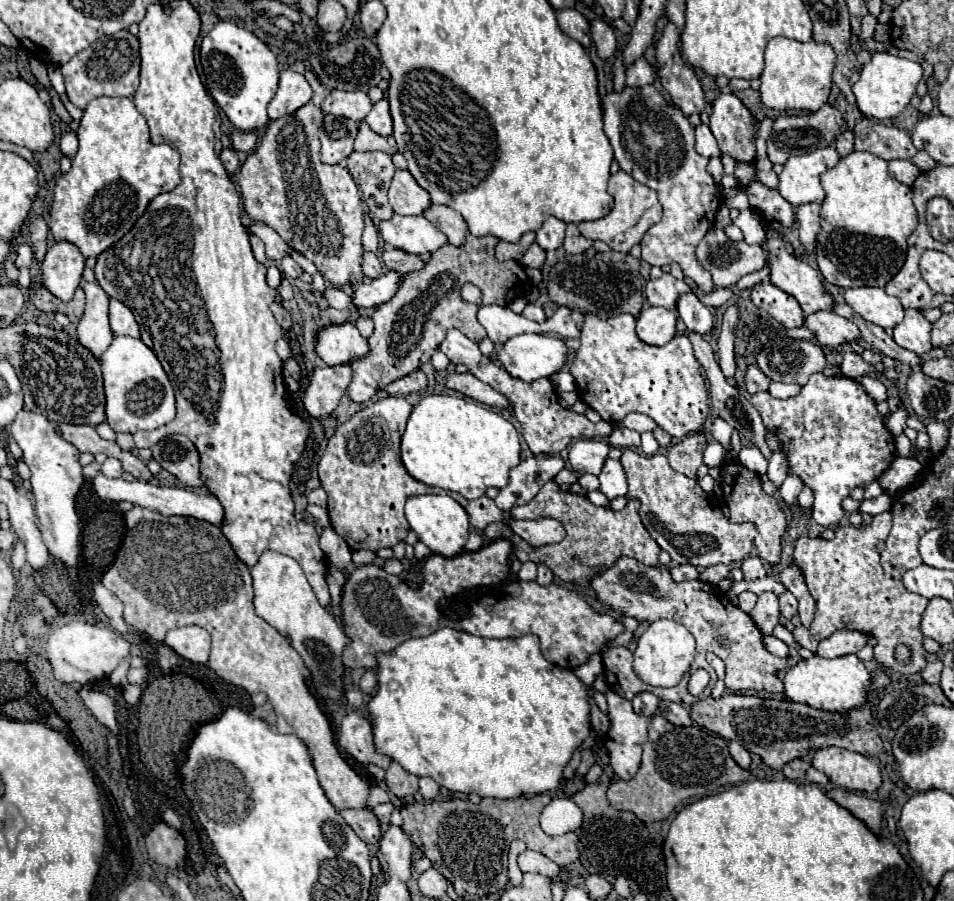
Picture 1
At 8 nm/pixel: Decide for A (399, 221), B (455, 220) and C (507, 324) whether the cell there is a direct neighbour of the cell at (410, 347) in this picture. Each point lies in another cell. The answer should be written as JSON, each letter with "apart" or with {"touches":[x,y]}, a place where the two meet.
{"A":{"touches":[439,248]},"B":{"touches":[460,245]},"C":{"touches":[491,304]}}

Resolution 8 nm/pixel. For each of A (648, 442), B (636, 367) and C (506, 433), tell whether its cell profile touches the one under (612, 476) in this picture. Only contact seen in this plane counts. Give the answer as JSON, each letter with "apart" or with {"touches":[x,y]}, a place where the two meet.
{"A":"apart","B":"apart","C":"apart"}

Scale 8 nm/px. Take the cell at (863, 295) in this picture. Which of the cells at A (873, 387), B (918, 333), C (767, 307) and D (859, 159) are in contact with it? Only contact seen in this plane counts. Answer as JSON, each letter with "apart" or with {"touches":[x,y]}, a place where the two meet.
{"A":"apart","B":{"touches":[899,322]},"C":"apart","D":{"touches":[865,285]}}

